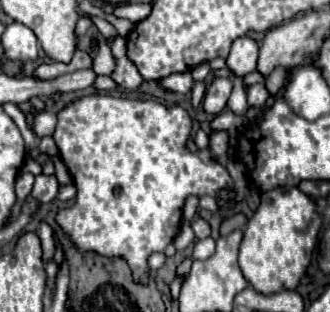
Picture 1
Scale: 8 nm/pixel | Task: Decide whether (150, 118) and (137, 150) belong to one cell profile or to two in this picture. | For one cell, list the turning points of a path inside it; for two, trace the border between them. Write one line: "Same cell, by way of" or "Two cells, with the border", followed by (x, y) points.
Same cell, by way of (144, 134)

